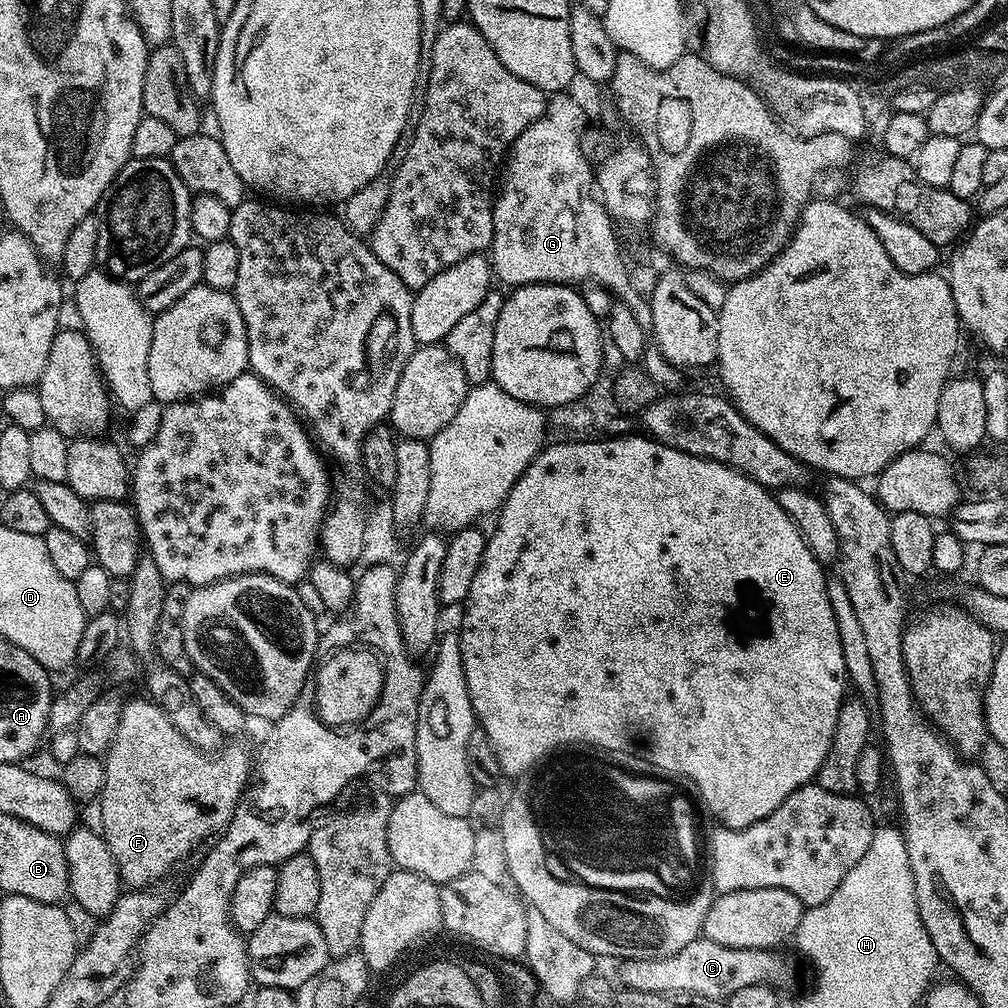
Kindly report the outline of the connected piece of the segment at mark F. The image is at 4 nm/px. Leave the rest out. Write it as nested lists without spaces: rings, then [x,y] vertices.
[[[151,699],[125,703],[114,742],[103,757],[106,782],[98,801],[99,831],[129,889],[144,890],[160,880],[183,856],[188,856],[207,836],[215,837],[232,821],[240,796],[248,784],[253,761],[240,748],[225,746],[213,753],[195,748],[166,718]]]

